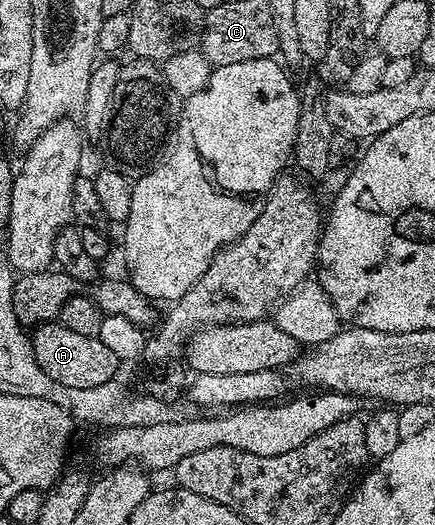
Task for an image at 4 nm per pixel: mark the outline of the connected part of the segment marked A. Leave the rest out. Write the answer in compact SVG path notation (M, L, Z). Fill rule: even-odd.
M52 321L37 326L32 333L32 344L36 363L44 370L44 375L64 387L97 387L119 376L120 362L111 349L104 347L98 337L80 335L77 331L68 331L59 323L52 327Z

